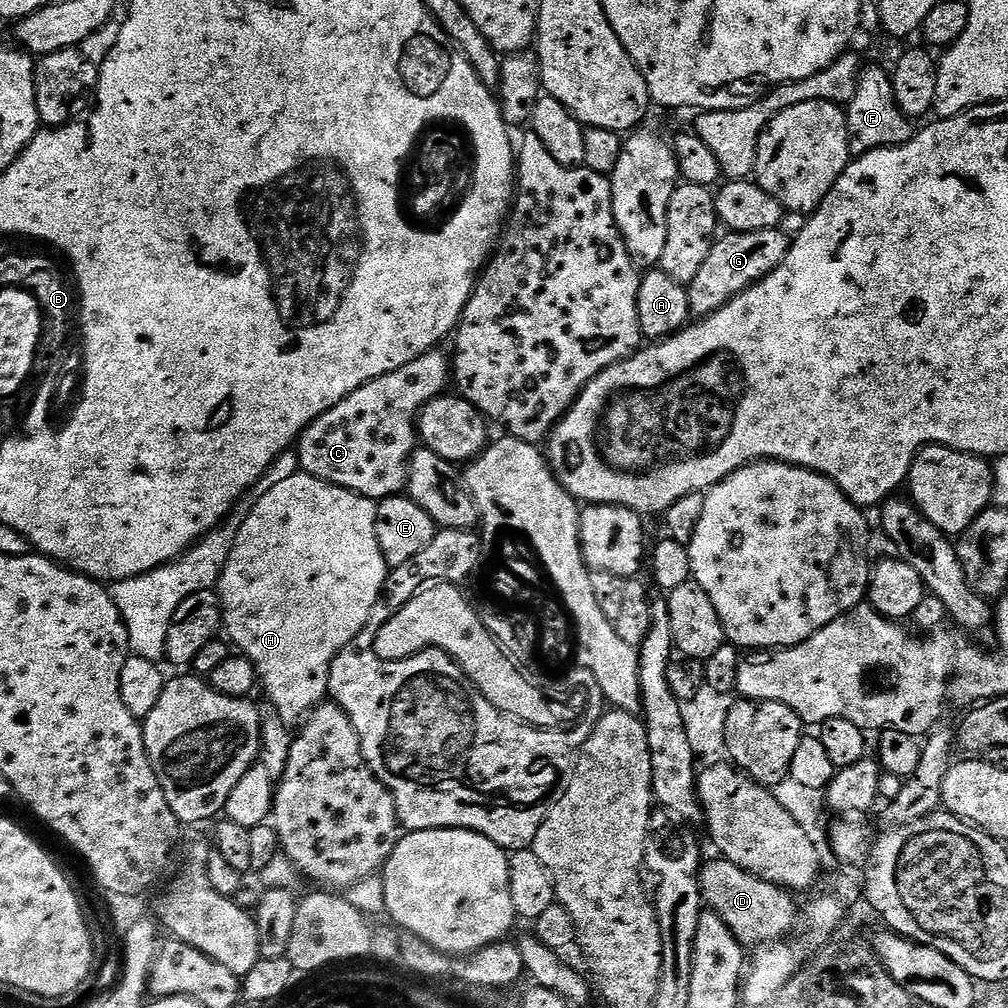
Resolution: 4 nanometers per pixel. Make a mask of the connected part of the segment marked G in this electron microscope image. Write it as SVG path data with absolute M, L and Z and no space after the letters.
M779 228L753 232L728 232L721 235L713 243L710 258L702 262L698 278L694 278L694 282L687 285L691 315L696 318L709 316L735 296L741 296L745 290L765 280L784 261L789 247L789 233L782 232Z

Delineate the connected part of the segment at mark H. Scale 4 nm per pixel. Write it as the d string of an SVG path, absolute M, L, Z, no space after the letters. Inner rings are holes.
M301 470L295 476L286 478L286 482L278 482L278 486L261 491L260 501L248 512L248 517L244 520L244 525L239 525L236 541L230 550L230 558L226 562L223 574L220 575L218 585L218 595L220 606L224 610L223 631L228 632L227 639L233 645L237 644L239 651L247 656L248 661L256 667L256 674L259 683L262 685L262 692L266 695L267 703L273 704L282 714L282 722L289 726L299 725L319 706L325 703L328 696L328 679L330 678L330 666L334 658L348 643L354 639L359 632L365 631L377 611L377 604L382 594L383 586L389 583L390 569L388 563L384 561L382 550L378 546L378 534L376 533L376 505L377 501L367 500L365 496L359 496L356 492L351 492L345 488L340 488L337 484L328 484L324 480L319 480L308 475Z

